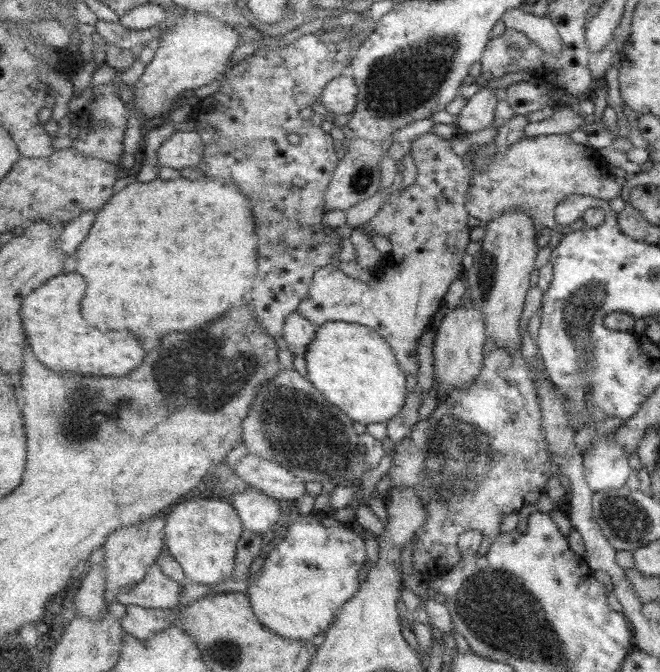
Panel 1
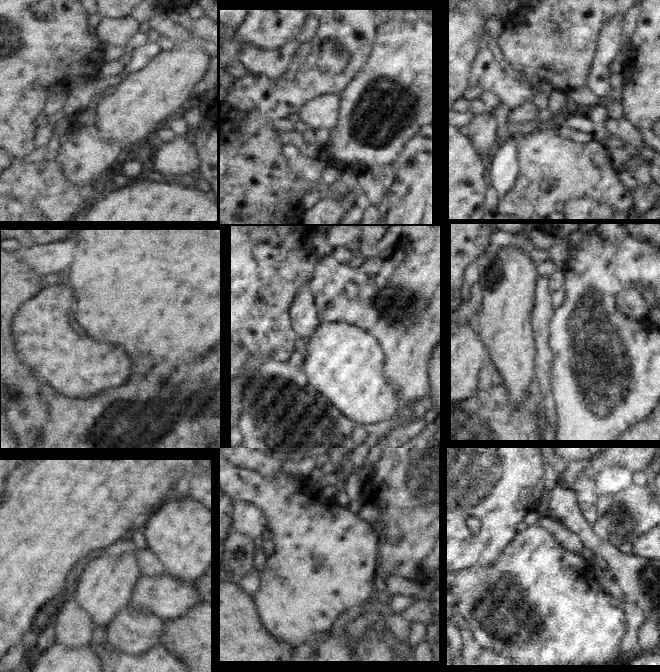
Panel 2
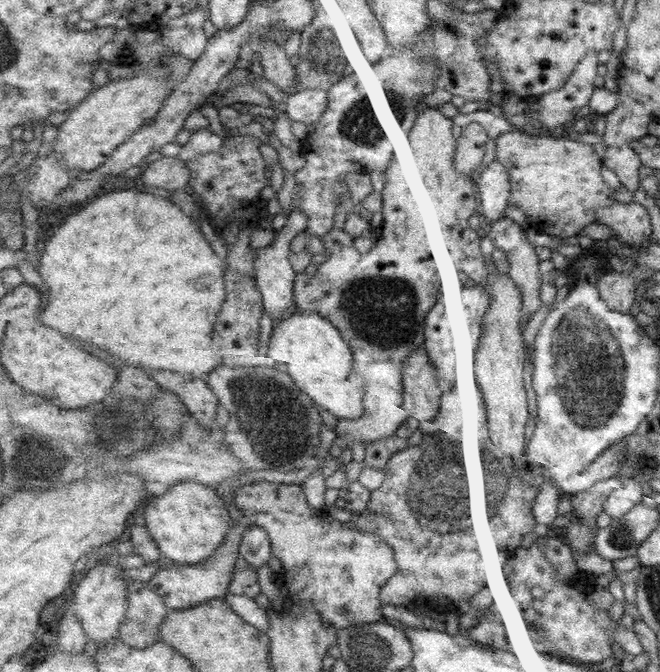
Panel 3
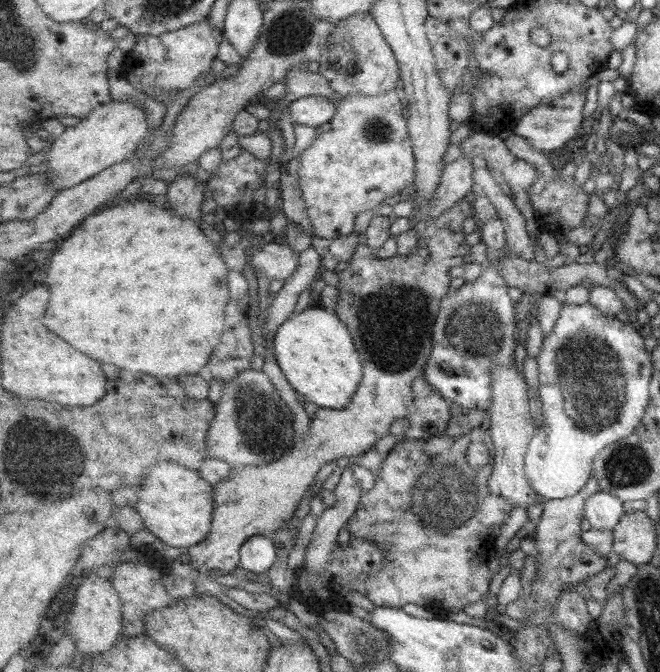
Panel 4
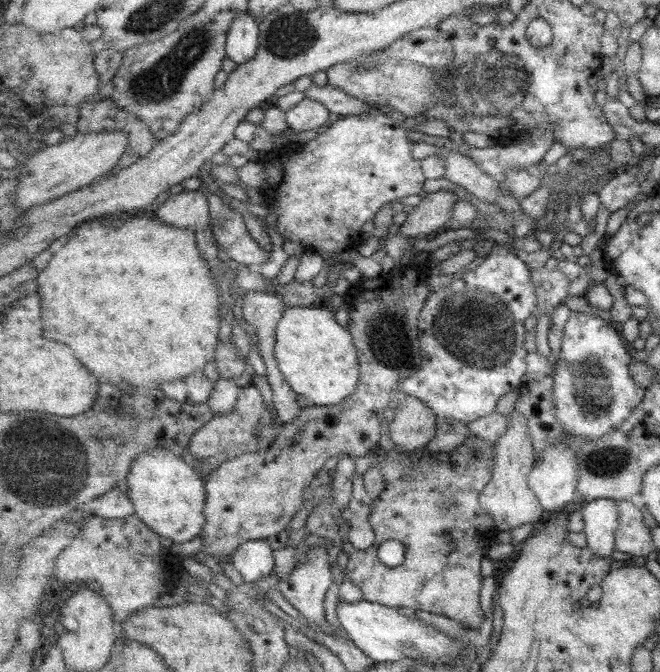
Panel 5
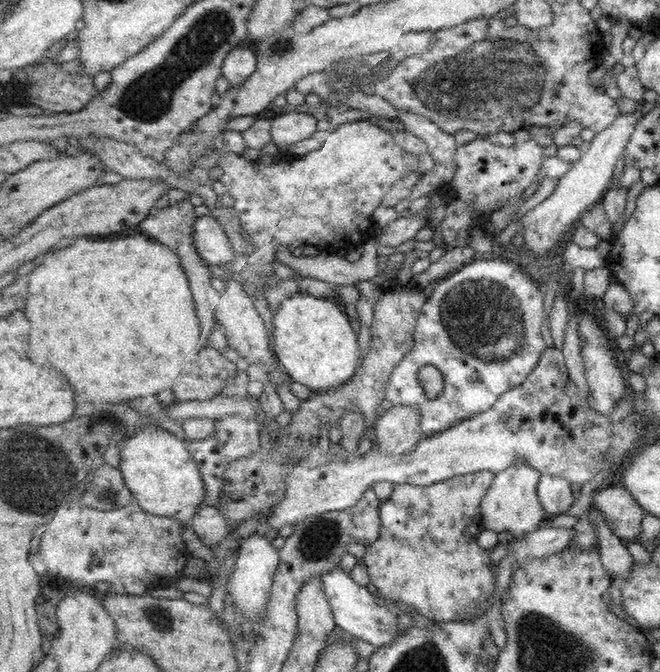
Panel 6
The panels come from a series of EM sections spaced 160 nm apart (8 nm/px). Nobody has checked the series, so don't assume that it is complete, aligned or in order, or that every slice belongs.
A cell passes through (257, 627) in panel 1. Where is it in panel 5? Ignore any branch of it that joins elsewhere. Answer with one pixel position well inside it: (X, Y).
(212, 658)

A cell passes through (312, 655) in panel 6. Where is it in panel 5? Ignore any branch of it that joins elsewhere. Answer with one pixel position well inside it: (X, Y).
(312, 580)

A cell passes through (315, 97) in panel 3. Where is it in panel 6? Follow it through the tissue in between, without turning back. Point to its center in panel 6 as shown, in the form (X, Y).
(289, 129)

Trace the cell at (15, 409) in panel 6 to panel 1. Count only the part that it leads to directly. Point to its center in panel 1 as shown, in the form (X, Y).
(59, 335)

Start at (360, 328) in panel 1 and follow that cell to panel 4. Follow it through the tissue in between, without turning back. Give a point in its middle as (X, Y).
(314, 348)

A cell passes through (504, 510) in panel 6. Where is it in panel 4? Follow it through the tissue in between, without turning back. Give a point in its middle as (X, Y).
(513, 427)

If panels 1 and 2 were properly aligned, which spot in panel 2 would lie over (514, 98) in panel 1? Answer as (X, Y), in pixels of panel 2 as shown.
(523, 93)

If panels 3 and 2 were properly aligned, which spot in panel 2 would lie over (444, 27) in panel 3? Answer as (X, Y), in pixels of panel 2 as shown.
(455, 27)

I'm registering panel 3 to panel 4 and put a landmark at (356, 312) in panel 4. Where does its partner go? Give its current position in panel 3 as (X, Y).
(343, 311)

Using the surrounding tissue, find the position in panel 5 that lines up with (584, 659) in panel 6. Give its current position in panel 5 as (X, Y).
(577, 668)

